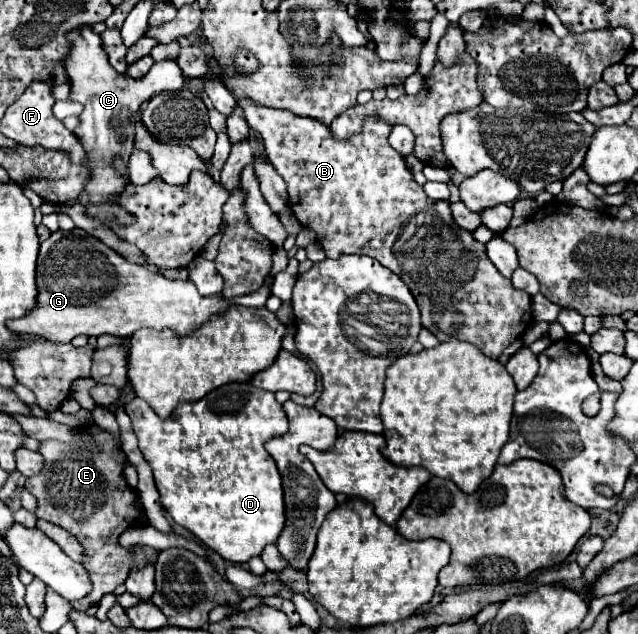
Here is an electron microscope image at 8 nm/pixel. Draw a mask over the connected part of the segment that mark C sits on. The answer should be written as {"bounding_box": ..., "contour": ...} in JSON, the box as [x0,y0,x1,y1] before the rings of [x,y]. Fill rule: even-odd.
{"bounding_box":[62,26,184,226],"contour":[[[90,26],[72,30],[72,34],[68,34],[66,38],[70,48],[62,58],[64,62],[62,66],[70,82],[70,100],[80,102],[84,106],[84,112],[78,116],[80,126],[74,130],[74,134],[78,136],[82,148],[86,150],[86,162],[84,162],[84,166],[88,168],[88,182],[84,186],[88,194],[86,214],[104,226],[110,226],[112,222],[126,226],[134,222],[134,218],[130,218],[130,214],[122,210],[122,206],[118,204],[118,194],[122,194],[122,190],[126,188],[128,176],[126,172],[118,172],[112,166],[112,162],[116,156],[122,156],[122,160],[128,162],[128,156],[134,152],[136,112],[152,96],[165,91],[180,90],[184,84],[182,70],[178,68],[176,62],[156,62],[146,76],[134,80],[128,74],[118,74],[110,66],[102,40]]]}

